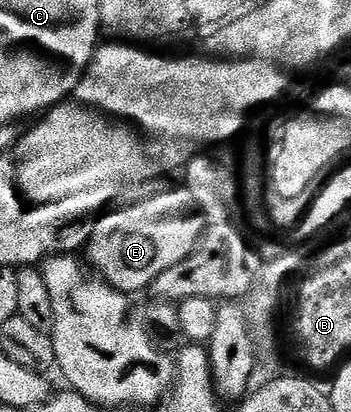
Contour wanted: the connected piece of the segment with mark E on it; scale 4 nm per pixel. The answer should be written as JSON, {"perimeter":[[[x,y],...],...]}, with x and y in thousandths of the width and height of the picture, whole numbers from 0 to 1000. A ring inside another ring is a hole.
{"perimeter":[[[510,459],[467,461],[459,471],[399,481],[390,490],[370,493],[368,500],[333,498],[276,527],[262,553],[262,570],[251,575],[245,636],[311,694],[345,709],[419,706],[433,682],[462,670],[462,660],[473,660],[473,650],[541,621],[541,612],[564,592],[570,570],[587,556],[587,539],[570,512],[558,507],[558,490],[541,476],[536,459]]]}

